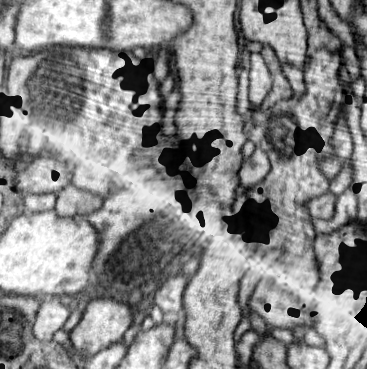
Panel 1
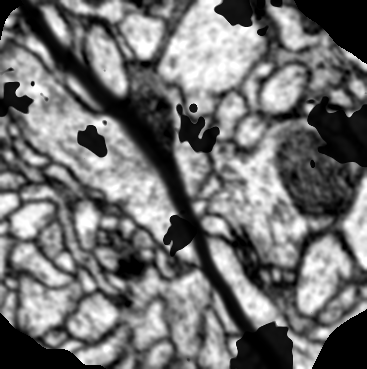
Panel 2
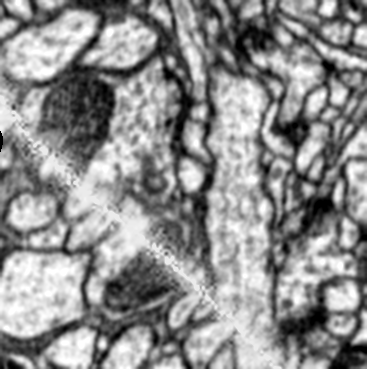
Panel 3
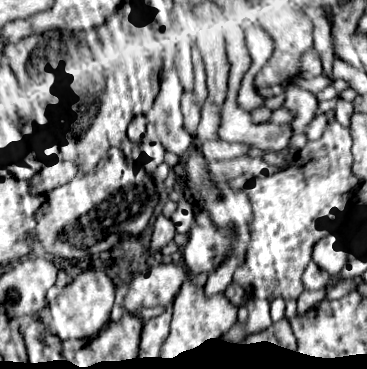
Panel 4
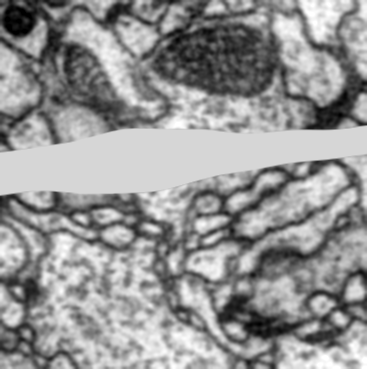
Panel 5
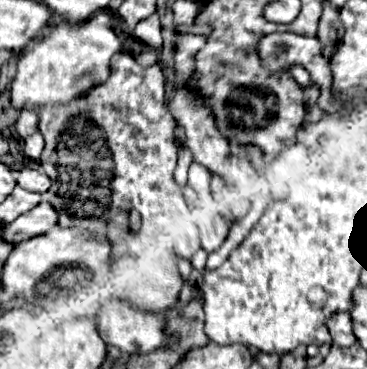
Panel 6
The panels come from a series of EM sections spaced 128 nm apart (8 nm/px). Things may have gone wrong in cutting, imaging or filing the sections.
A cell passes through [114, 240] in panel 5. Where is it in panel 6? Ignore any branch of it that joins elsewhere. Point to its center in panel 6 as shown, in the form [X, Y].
[211, 228]

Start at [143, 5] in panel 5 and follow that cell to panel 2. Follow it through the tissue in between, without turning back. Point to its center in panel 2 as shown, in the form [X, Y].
[249, 87]

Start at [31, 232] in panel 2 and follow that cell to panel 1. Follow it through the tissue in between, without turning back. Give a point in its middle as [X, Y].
[278, 311]

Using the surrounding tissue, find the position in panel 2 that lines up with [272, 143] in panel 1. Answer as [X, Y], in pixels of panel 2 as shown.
[182, 302]

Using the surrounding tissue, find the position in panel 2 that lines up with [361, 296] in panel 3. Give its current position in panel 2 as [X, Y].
[6, 240]

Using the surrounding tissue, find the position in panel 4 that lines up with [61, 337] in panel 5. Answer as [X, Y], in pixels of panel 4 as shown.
[284, 271]

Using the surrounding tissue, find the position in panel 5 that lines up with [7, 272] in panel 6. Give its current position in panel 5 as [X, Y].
[74, 3]

